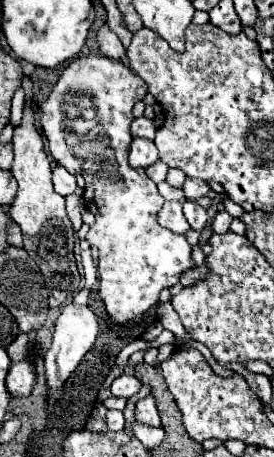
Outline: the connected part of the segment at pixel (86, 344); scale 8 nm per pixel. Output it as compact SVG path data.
M70 302L70 304L66 304L62 308L62 314L56 320L52 346L46 352L46 356L44 356L44 362L46 362L46 382L48 382L48 390L50 390L50 404L54 404L58 400L58 396L62 394L64 382L70 378L74 368L80 364L82 356L92 348L96 336L98 336L98 322L96 322L94 312L88 306L76 306L76 304Z

